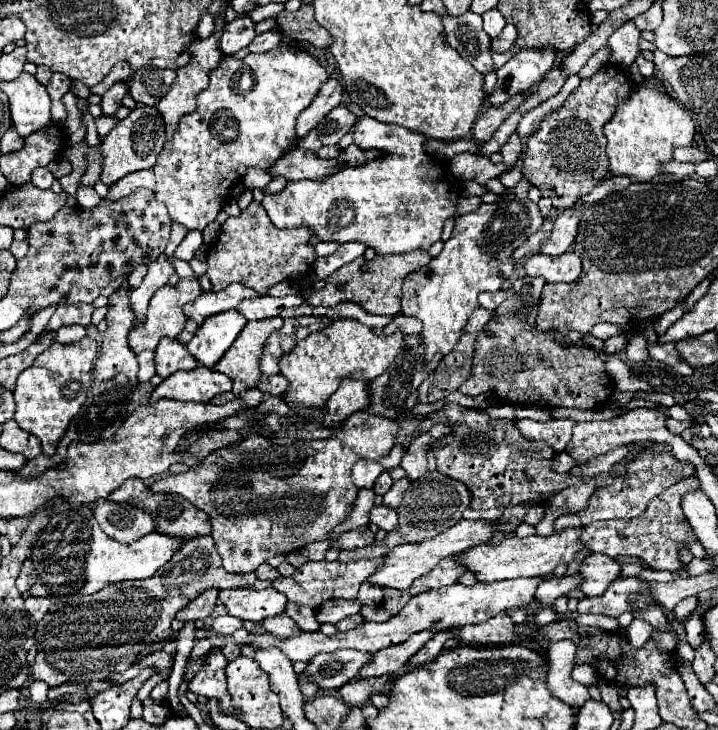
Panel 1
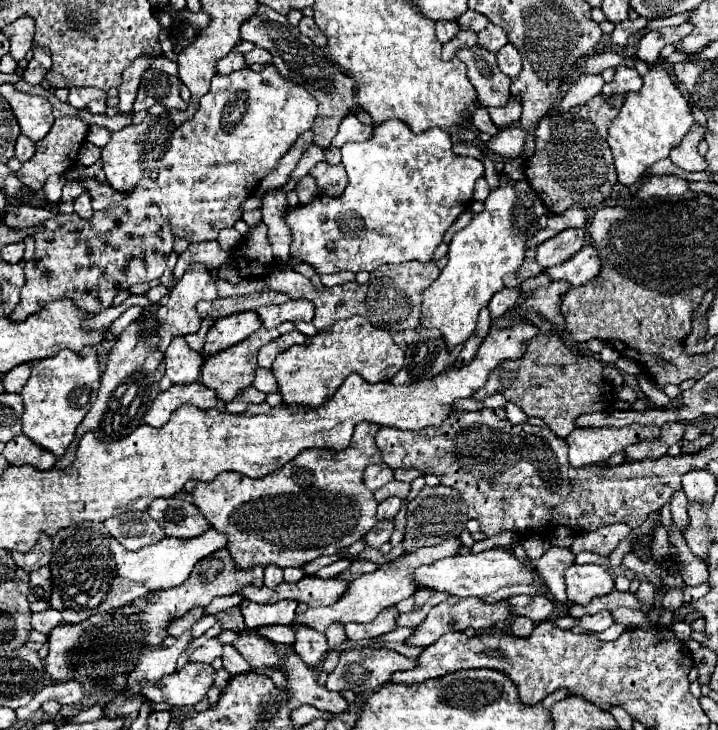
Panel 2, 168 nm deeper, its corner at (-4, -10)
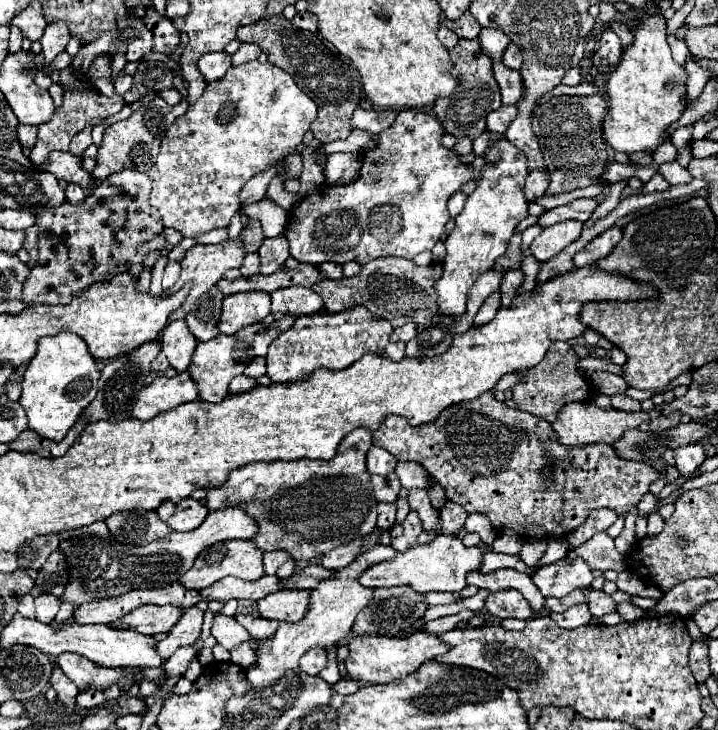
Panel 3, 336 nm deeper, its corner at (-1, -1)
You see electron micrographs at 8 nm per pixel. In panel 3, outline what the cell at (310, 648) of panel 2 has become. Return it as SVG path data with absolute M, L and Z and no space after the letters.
M315 647L313 651L307 651L301 661L299 661L301 671L305 671L307 675L319 675L321 669L327 667L327 653L321 651L319 647Z

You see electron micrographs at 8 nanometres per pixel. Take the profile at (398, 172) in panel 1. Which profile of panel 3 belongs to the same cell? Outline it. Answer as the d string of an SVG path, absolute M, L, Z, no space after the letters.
M407 109L397 115L397 123L389 131L379 133L375 149L365 151L359 177L343 187L319 189L291 211L285 237L289 241L289 253L299 263L321 265L325 261L347 263L359 261L361 265L379 257L403 257L413 259L425 249L433 249L449 221L447 199L461 189L461 185L473 179L473 169L459 163L459 157L441 145L441 125L429 113Z

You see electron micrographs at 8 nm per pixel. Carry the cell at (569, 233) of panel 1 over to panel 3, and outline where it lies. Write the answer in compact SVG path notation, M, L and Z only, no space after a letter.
M565 221L565 223L557 223L557 225L551 225L551 227L545 227L535 237L535 241L531 243L533 257L539 263L549 261L559 251L563 251L567 245L571 245L575 239L579 239L581 229L583 229L583 223L579 223L579 221Z

